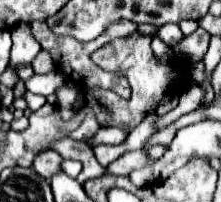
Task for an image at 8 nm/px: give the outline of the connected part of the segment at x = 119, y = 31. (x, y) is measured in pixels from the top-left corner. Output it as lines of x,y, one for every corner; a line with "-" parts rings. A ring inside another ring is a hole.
44,20
32,22
30,26
32,26
34,38
40,42
40,46
42,46
44,50
50,52
54,64
56,64
56,66
60,64
66,76
68,76
68,72
70,72
70,78
72,78
74,82
78,82
80,88
102,88
102,90
112,90
112,92
120,94
122,98
128,98
128,96
130,96
130,86
128,86
126,78
122,78
122,76
118,76
118,74
104,72
100,66
96,66
96,64
92,62
90,54
96,52
100,46
109,43
110,40
118,38
118,36
128,36
128,34
132,34
132,32
136,30
136,24
134,24
134,22
128,22
128,20
124,20
124,22
114,22
112,26
108,26
108,30
104,30
104,34
102,34
100,38
89,42
80,42
80,40
70,38
70,36
56,36
56,34
48,28
48,24
46,24

